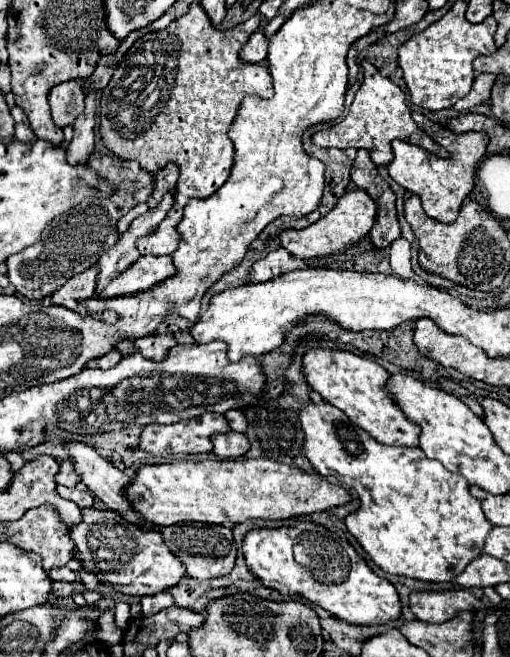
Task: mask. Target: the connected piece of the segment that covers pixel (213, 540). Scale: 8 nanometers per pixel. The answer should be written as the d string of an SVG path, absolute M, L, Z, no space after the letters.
M200 522L172 524L172 526L162 528L162 536L164 536L164 542L170 548L170 552L182 560L186 574L194 580L226 576L226 574L230 574L230 570L234 566L236 544L234 544L230 528L226 528L226 526L202 526Z

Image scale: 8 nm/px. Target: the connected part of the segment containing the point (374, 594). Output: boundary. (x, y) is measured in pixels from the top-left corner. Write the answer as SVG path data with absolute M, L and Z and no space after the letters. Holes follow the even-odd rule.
M296 520L292 526L282 526L282 528L254 528L250 530L250 534L246 534L242 542L246 566L264 586L274 588L280 594L304 596L308 602L322 606L324 610L328 610L330 614L338 616L348 624L384 624L396 620L400 616L400 598L394 584L390 584L384 578L378 578L374 570L366 564L366 560L358 556L358 552L348 542L340 538L334 540L332 536L324 536L324 532L326 528L322 524L308 522L308 520L306 522ZM332 544L338 550L334 552L328 550Z

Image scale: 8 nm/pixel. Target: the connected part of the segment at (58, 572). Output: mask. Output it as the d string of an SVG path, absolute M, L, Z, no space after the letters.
M62 566L62 568L52 568L50 578L52 580L62 580L62 582L74 582L76 574L68 566Z

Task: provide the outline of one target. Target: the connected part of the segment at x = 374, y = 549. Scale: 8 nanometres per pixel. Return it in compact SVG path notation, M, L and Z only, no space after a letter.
M320 402L320 404L306 404L300 414L298 414L298 420L300 420L300 426L304 430L304 444L302 444L302 452L304 456L310 460L310 464L314 466L316 472L320 472L322 476L334 476L340 484L352 488L358 498L360 498L360 506L356 512L348 514L346 516L346 526L348 526L348 532L358 540L358 544L366 550L366 554L384 570L384 572L390 572L390 574L400 574L400 576L406 576L406 578L416 578L416 580L424 580L424 582L450 582L456 574L460 574L466 564L474 558L478 558L482 554L482 548L484 548L484 540L486 536L490 534L492 530L492 524L486 520L482 508L480 508L480 500L470 496L468 492L468 482L460 476L460 474L454 474L454 472L448 472L440 462L436 460L430 460L426 458L426 454L422 454L422 448L406 448L406 446L400 446L400 448L392 448L392 446L386 446L386 444L380 444L376 438L372 438L366 430L358 428L356 424L352 424L346 414L342 414L342 410L330 406L328 402Z

